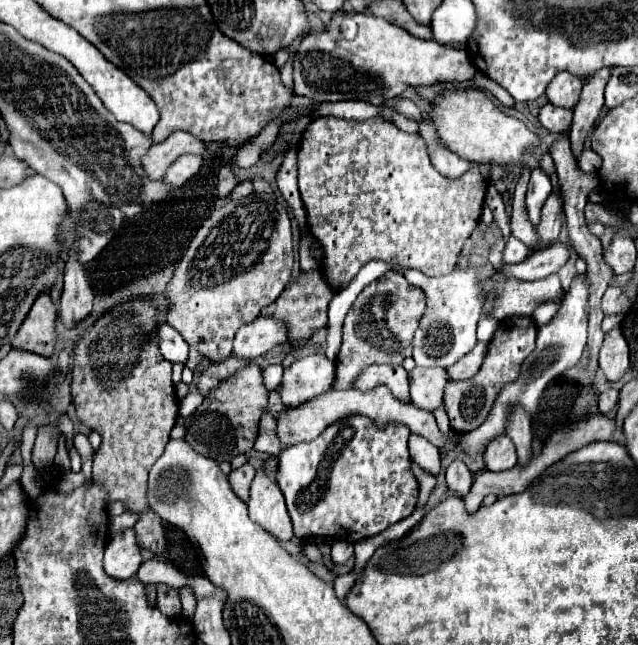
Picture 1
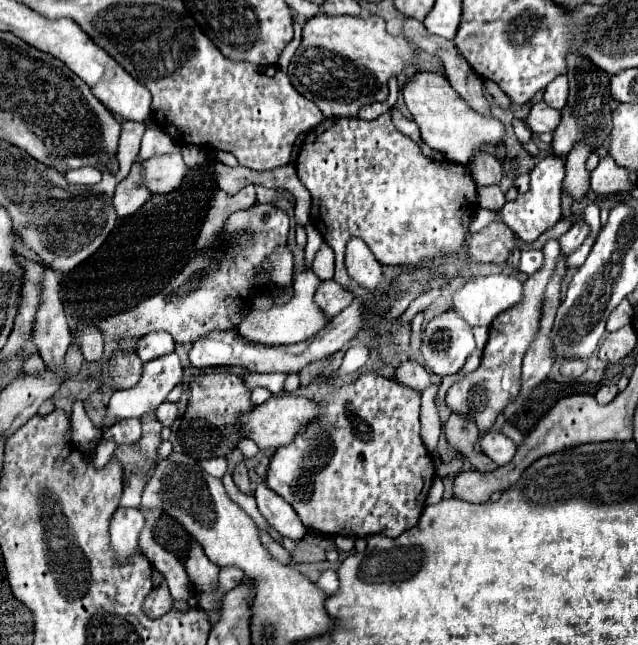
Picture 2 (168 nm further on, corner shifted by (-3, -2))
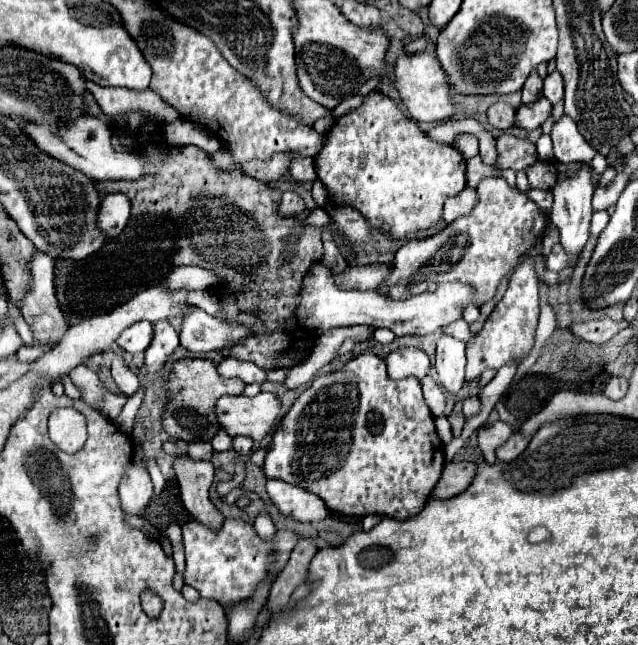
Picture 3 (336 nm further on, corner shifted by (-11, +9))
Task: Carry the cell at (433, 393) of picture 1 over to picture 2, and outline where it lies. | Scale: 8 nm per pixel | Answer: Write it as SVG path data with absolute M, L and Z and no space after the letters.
M414 359L400 363L400 367L394 373L394 379L416 391L424 391L430 385L430 373Z

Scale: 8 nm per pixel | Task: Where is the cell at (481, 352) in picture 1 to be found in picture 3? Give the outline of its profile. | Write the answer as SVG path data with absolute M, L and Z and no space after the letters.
M422 378L422 390L424 390L424 398L426 398L426 404L430 408L430 412L438 418L438 416L444 416L444 408L446 408L446 396L442 392L442 388L430 378Z

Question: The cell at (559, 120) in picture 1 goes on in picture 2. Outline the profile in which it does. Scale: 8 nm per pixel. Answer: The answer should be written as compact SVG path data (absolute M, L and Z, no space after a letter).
M544 101L534 103L530 115L526 117L526 125L534 133L552 133L558 123L560 123L560 111L548 107Z

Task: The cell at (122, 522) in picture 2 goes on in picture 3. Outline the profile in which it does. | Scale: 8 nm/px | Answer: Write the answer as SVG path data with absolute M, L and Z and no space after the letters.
M132 464L118 486L118 494L120 494L122 510L126 514L142 516L152 498L152 482L148 470L144 466Z

